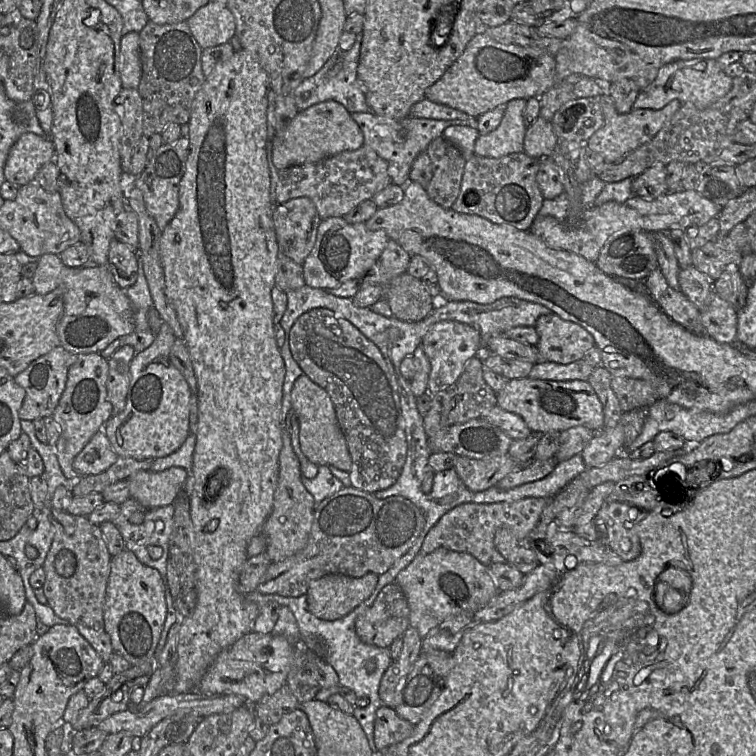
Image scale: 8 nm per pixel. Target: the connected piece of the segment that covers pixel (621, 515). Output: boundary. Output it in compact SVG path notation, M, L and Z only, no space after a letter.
M606 501L595 518L598 537L624 561L632 561L641 554L637 526L646 514L628 502Z

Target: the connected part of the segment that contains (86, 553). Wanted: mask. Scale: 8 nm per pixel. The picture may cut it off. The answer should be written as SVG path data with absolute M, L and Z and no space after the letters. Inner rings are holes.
M44 475L30 478L29 490L34 508L47 515L55 528L52 545L42 566L45 572L42 589L47 603L58 617L77 628L104 663L109 663L114 650L104 626L104 606L112 556L101 530L85 516L55 509Z

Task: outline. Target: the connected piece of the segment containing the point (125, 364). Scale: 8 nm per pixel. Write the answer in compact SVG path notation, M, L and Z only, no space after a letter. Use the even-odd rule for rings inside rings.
M124 345L118 348L111 358L107 359L109 372L106 388L114 414L122 412L125 408L130 384L130 363L135 354L132 346Z

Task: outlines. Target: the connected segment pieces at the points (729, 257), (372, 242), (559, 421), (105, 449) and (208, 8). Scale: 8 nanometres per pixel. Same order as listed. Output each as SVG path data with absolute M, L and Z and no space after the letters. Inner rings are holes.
M718 235L704 246L691 251L692 265L714 282L729 264L740 265L742 253L728 235Z
M344 217L321 220L314 248L303 263L306 285L330 290L364 275L377 263L388 240L384 230L372 231L364 222L351 224Z
M530 377L511 379L496 393L497 406L523 418L528 427L540 434L562 432L575 426L585 426L598 433L603 430L602 404L587 381L551 381Z
M103 428L93 435L74 458L72 467L81 476L97 475L113 465L118 457Z
M210 1L187 20L202 49L230 42L235 36L235 18L227 5Z

